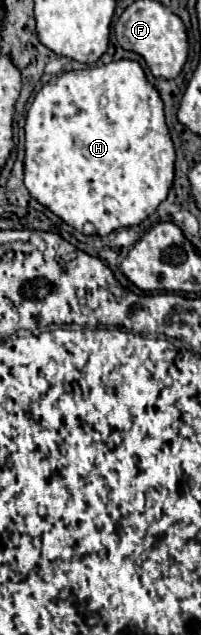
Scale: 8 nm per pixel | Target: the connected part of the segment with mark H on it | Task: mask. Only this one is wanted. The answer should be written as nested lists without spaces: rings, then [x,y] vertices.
[[[130,59],[112,61],[108,65],[98,65],[98,67],[92,67],[92,69],[82,69],[82,71],[68,71],[68,73],[62,73],[60,77],[56,77],[54,81],[46,83],[38,91],[34,103],[30,105],[30,109],[26,113],[26,125],[24,125],[24,131],[26,131],[24,185],[26,185],[26,189],[30,191],[32,199],[36,199],[40,205],[48,207],[54,215],[58,215],[64,223],[68,223],[76,231],[86,231],[90,235],[108,235],[108,233],[112,233],[114,229],[120,229],[120,227],[140,225],[166,199],[168,189],[172,187],[172,179],[174,179],[176,151],[174,151],[170,131],[168,131],[166,121],[164,121],[164,105],[162,105],[162,99],[160,99],[158,91],[148,83],[140,63],[130,61]]]

